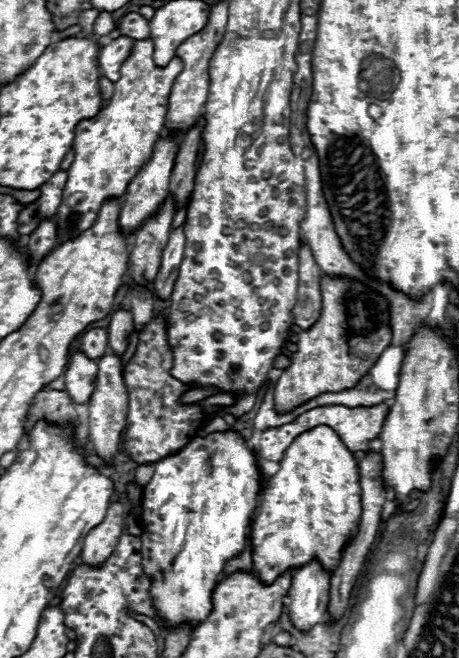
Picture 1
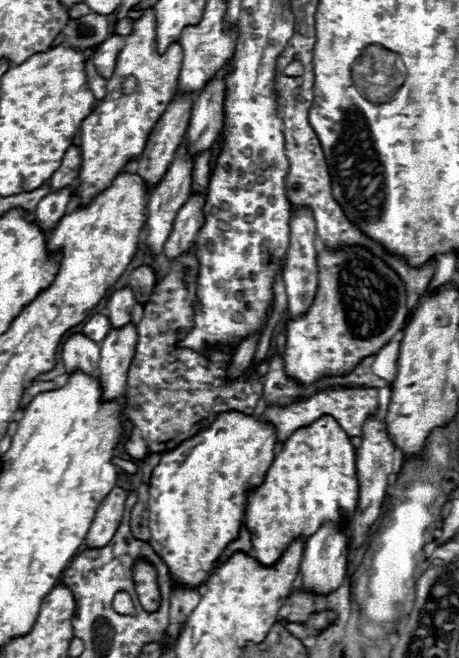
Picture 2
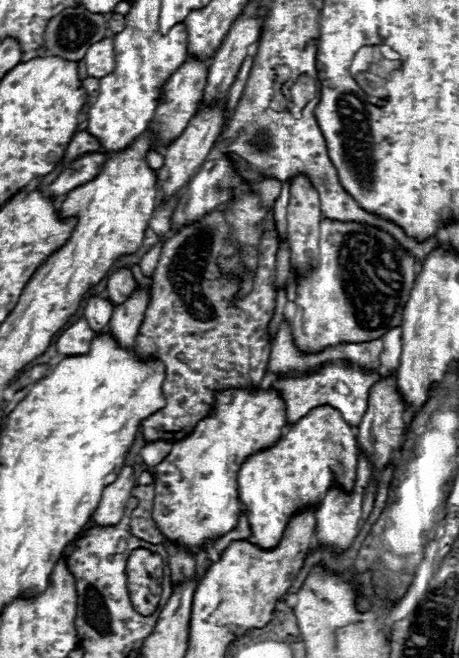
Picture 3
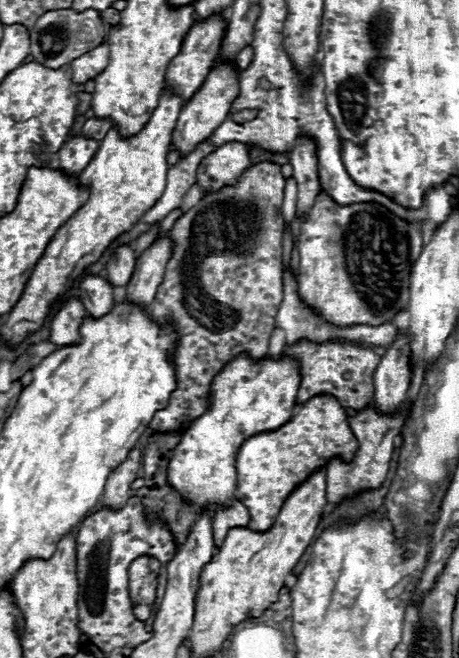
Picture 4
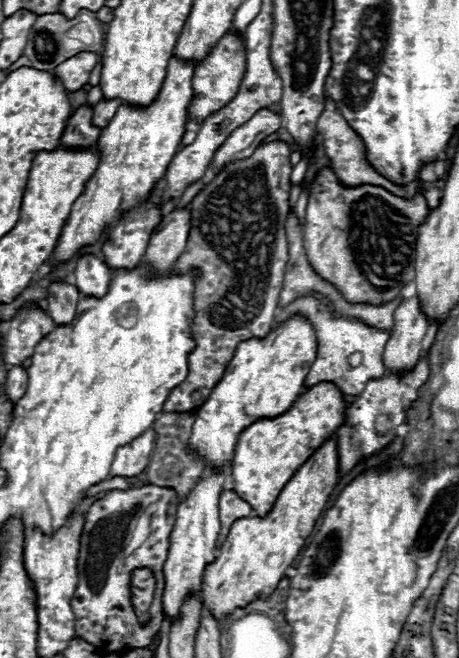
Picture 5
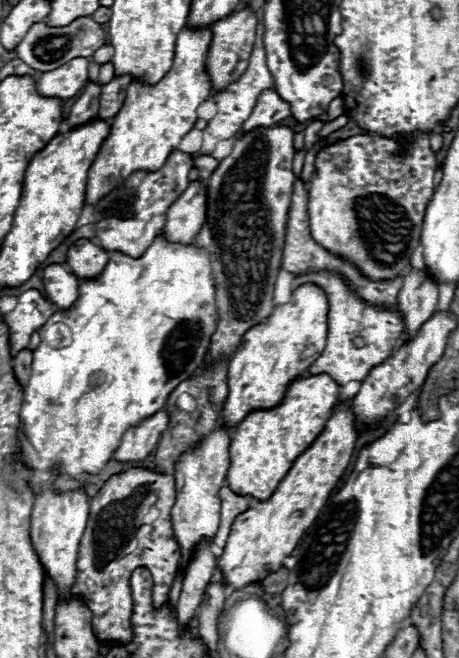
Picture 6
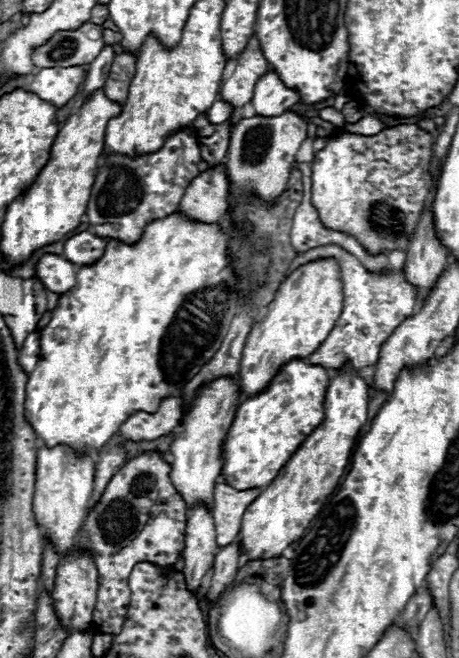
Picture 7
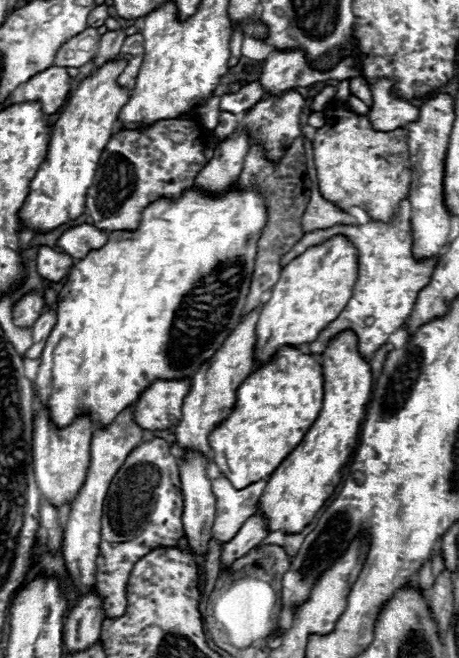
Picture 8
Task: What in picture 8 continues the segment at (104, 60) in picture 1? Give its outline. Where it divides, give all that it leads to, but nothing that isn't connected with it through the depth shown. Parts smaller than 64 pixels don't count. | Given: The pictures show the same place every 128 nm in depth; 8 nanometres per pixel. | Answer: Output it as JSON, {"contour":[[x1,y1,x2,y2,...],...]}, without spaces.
{"contour":[[50,66,34,74,24,84,24,100,40,102,44,114,56,114,64,106,70,90,72,90,72,76,66,72,66,68]]}

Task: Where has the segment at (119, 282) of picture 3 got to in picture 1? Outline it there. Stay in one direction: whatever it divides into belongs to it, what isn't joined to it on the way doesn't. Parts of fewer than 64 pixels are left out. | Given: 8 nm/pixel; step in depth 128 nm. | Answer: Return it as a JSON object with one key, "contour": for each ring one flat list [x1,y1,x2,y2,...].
{"contour":[[118,308,108,324,108,346,114,350,114,354,124,354,132,328,134,328,132,312]]}

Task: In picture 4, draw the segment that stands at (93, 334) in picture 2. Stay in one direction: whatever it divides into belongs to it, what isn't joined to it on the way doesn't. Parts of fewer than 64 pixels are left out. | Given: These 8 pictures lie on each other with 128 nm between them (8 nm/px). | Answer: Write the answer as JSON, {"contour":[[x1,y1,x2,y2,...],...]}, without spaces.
{"contour":[[84,274,78,284,78,296,86,308,88,314,92,316,104,316,110,312,114,304,114,286,106,282,102,276,96,274]]}

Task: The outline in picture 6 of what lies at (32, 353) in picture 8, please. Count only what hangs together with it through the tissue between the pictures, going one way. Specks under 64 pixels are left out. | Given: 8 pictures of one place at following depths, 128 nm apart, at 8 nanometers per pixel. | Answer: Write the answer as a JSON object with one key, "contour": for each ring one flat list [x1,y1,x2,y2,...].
{"contour":[[26,348,14,356,14,372,22,386,26,386,30,380,30,366,32,366,32,350,30,348]]}

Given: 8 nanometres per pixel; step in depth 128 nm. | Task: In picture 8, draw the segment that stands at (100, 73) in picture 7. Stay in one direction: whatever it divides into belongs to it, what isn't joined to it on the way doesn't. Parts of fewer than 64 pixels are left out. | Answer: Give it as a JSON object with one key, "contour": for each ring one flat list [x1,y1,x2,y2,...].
{"contour":[[118,28,114,32,106,32,100,38,100,48,98,48,98,54,94,58,96,66,102,64,102,60,110,60,110,56,116,56,120,52,124,40,126,40,126,30,124,28]]}

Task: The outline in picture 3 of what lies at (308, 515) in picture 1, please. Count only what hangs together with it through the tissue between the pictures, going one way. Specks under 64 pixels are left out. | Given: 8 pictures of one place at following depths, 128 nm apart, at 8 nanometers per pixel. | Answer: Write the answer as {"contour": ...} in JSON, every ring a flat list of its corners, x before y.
{"contour":[[316,406,304,418,290,426,274,446,248,456,238,470,238,492,242,512,246,512,252,542,260,548,274,548,284,532,286,522,308,504,320,506,330,484,338,482,352,488,356,480,358,444,350,424,332,406]]}

